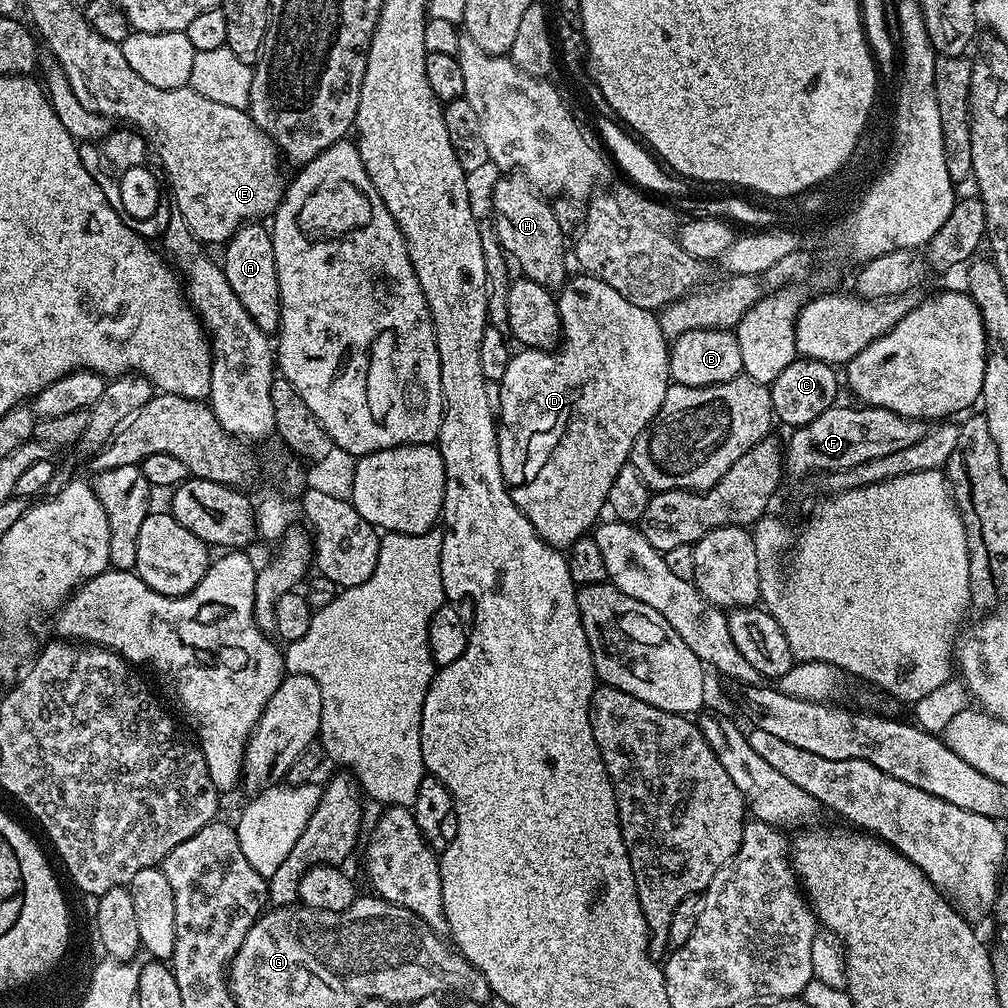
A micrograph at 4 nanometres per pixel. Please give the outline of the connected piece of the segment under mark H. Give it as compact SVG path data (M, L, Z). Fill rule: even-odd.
M504 174L494 186L494 229L506 254L517 262L521 275L557 291L567 281L564 254L567 237L556 221L551 203L520 174ZM516 175L516 176L508 176Z

